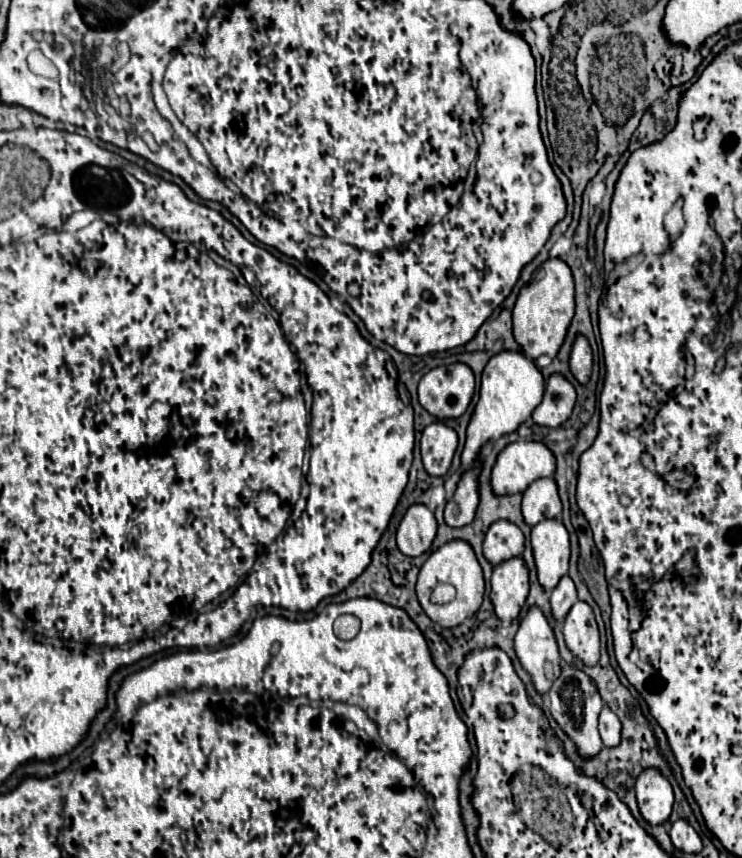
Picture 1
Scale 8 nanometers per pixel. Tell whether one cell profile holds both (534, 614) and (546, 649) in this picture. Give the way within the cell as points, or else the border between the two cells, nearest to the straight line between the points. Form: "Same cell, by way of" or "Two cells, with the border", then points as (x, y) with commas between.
Same cell, by way of (542, 647)

